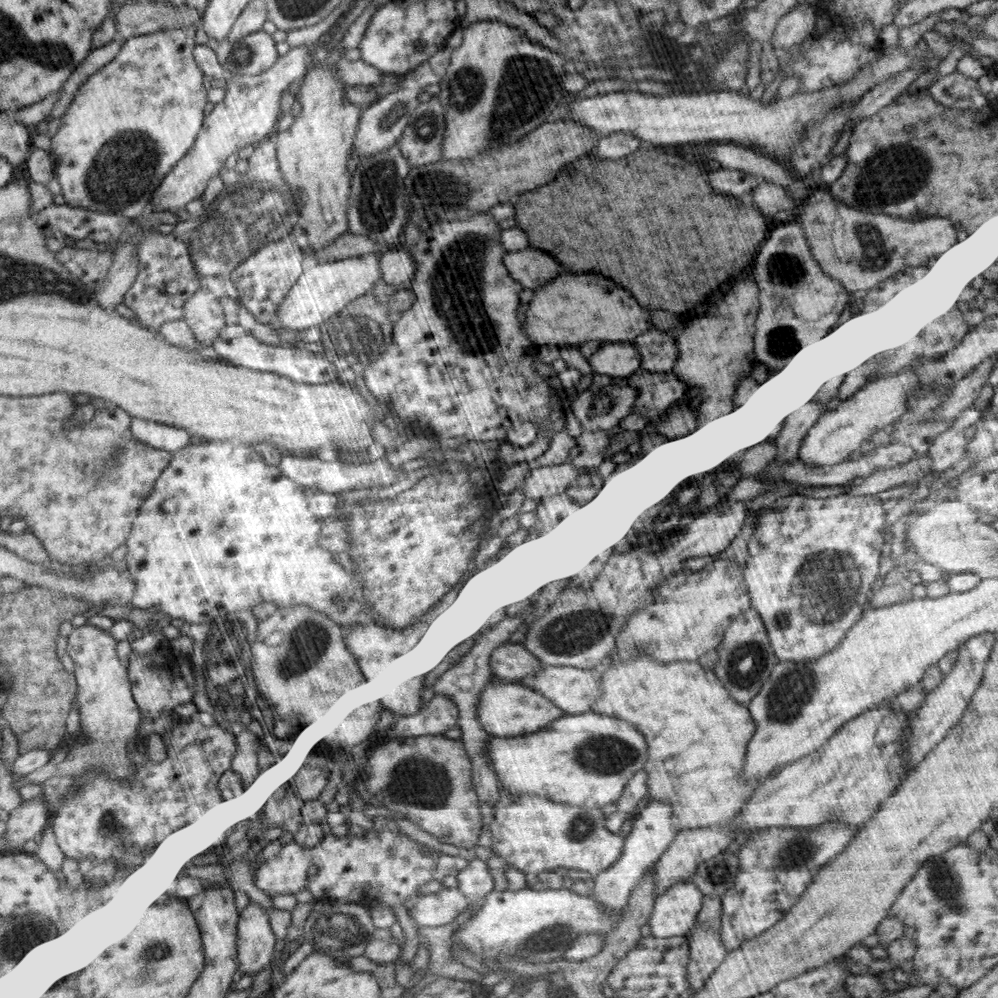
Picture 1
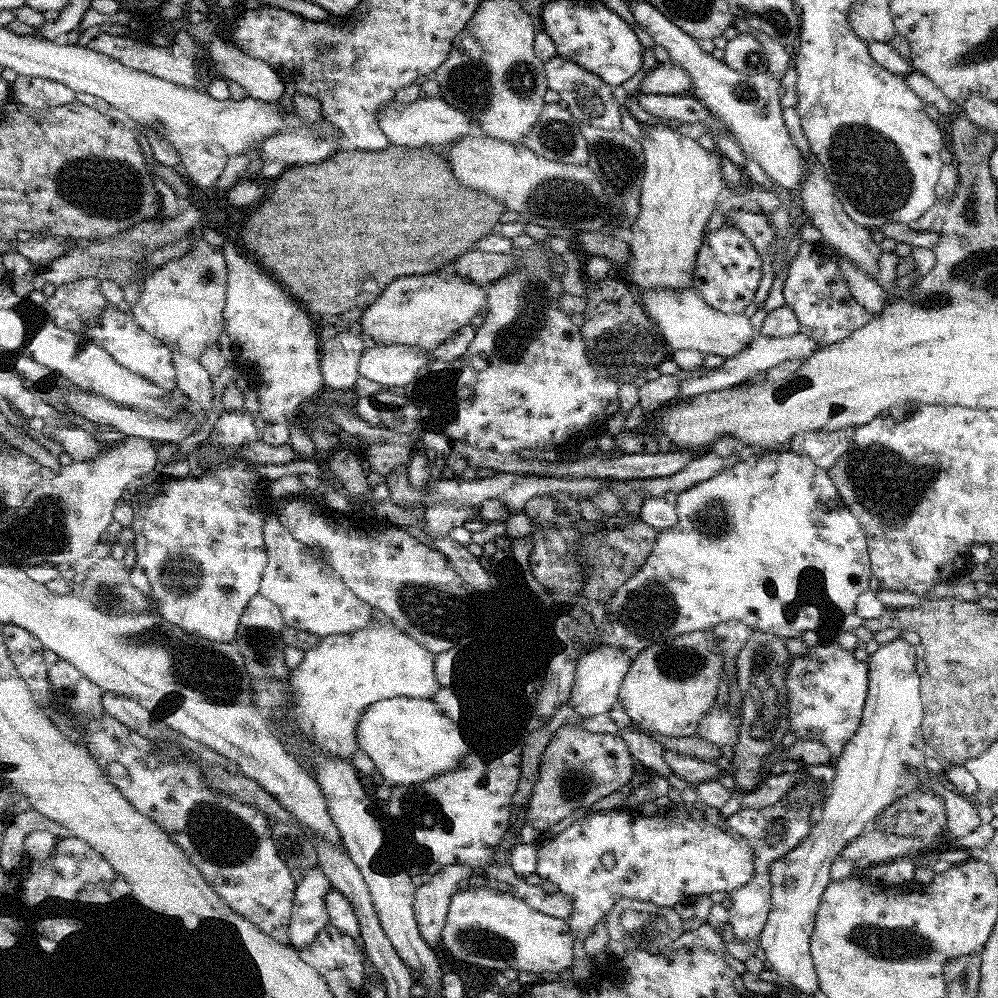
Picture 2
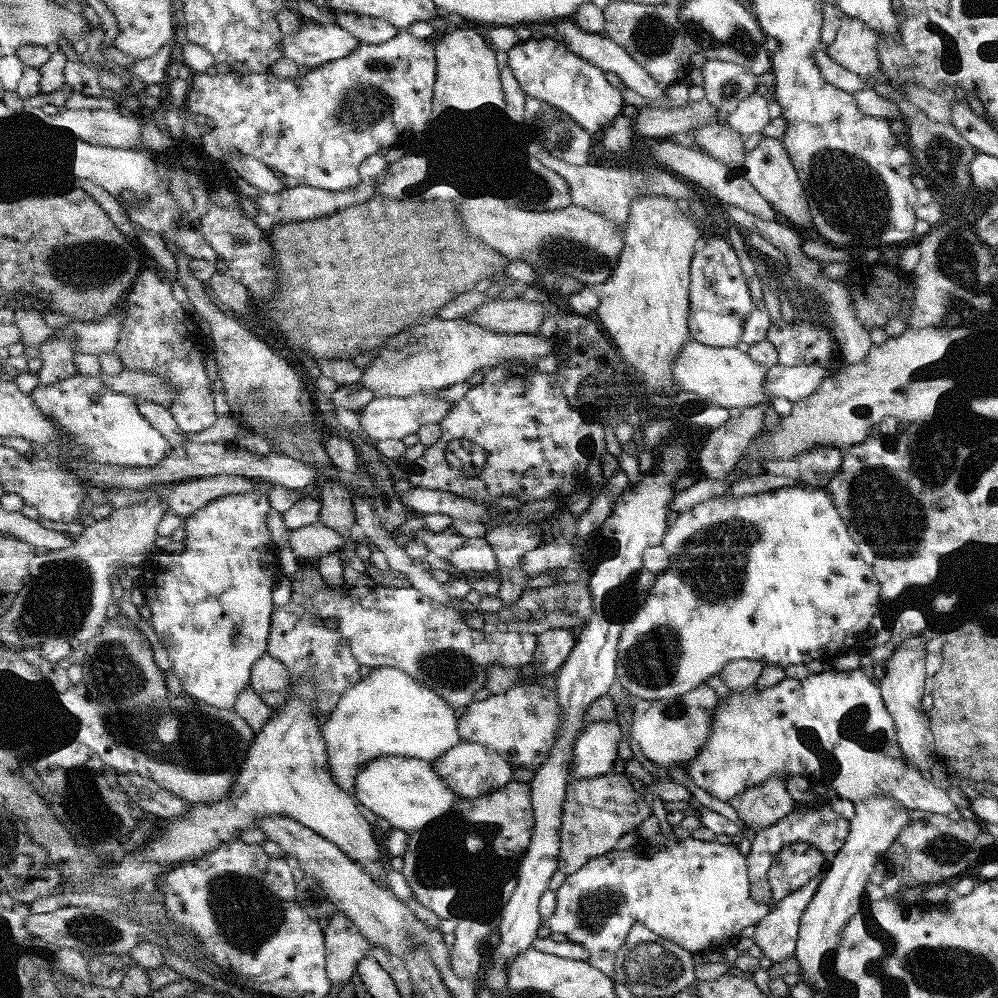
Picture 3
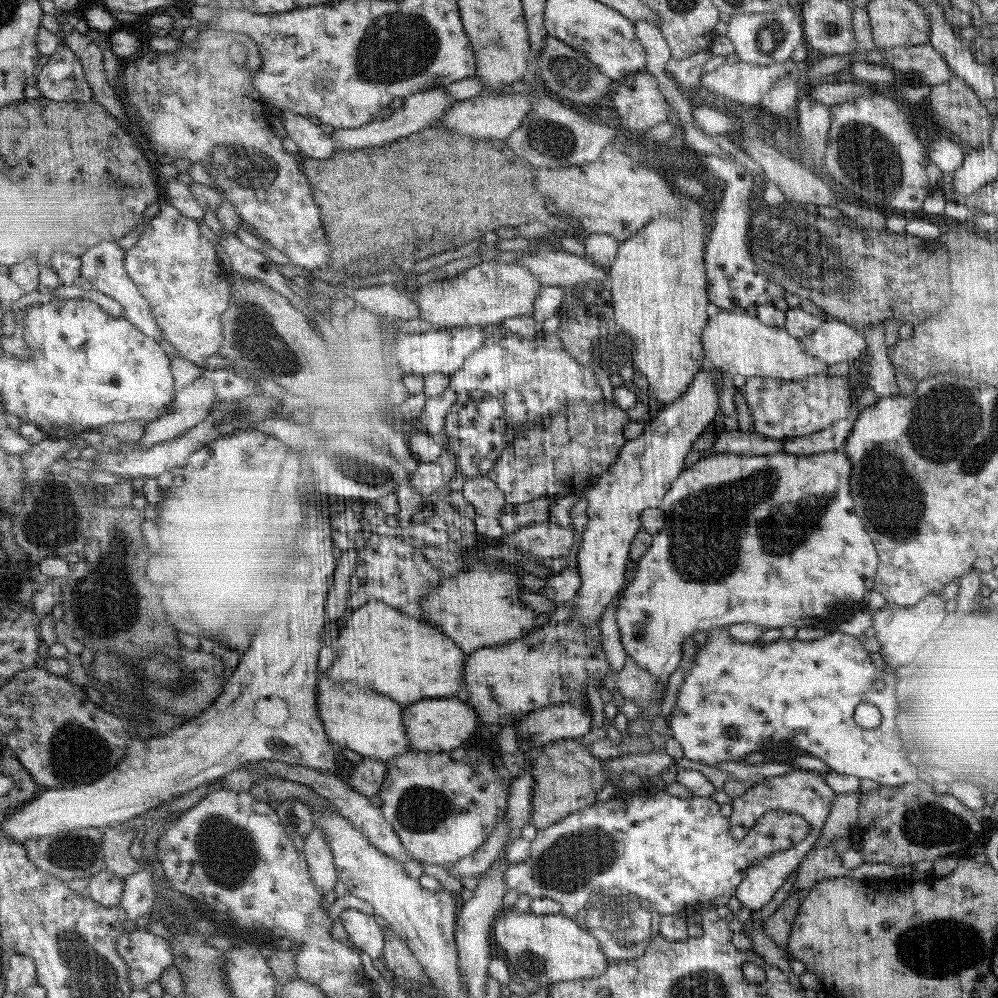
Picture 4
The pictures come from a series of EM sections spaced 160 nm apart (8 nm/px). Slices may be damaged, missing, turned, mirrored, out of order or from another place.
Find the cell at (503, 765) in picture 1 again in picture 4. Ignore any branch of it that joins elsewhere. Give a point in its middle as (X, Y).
(371, 724)

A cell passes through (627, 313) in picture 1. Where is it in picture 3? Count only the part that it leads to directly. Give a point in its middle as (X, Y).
(430, 357)

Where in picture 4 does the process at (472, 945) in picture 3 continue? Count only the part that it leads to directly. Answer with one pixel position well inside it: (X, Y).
(477, 865)

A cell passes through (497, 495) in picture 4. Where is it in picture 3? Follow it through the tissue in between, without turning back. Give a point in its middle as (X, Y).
(476, 554)

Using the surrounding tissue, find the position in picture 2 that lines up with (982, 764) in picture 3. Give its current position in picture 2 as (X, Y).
(967, 744)

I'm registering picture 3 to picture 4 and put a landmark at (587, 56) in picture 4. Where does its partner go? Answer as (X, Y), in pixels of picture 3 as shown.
(558, 102)

